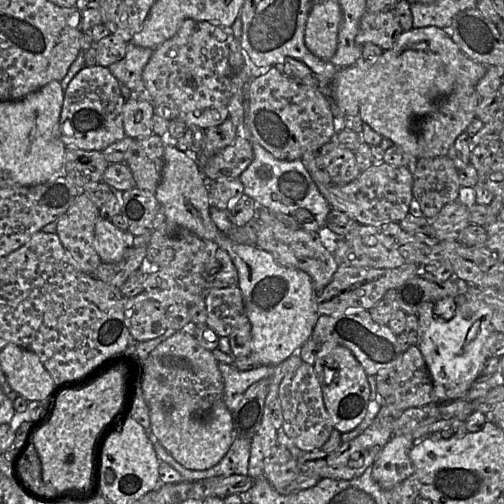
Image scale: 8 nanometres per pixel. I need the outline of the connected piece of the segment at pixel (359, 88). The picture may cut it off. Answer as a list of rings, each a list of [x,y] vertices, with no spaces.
[[[430,26],[424,28],[413,28],[410,31],[403,31],[396,43],[389,50],[383,51],[380,57],[375,60],[358,60],[356,63],[338,69],[330,85],[330,98],[338,105],[343,114],[358,116],[382,137],[387,138],[401,148],[406,157],[406,161],[414,164],[417,160],[417,135],[413,129],[416,118],[425,116],[434,106],[434,103],[441,97],[450,94],[456,86],[476,86],[477,82],[484,76],[487,67],[469,58],[451,39],[444,29]]]

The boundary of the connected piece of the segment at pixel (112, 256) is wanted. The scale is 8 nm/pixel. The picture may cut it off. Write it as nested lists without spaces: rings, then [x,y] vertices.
[[[99,217],[95,224],[95,248],[103,263],[117,263],[120,262],[126,251],[129,249],[125,236],[128,231],[122,231],[111,222],[111,220]]]

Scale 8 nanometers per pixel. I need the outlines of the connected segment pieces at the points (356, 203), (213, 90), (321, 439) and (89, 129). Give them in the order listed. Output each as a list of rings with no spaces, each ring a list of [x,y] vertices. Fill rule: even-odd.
[[[306,152],[301,158],[312,180],[329,205],[346,213],[349,217],[364,225],[381,225],[399,222],[411,209],[414,199],[412,193],[413,169],[409,164],[392,166],[386,163],[372,165],[361,172],[353,181],[339,185],[331,181],[328,174],[317,163],[318,152]]]
[[[185,19],[177,33],[153,50],[143,70],[143,81],[154,114],[167,120],[180,119],[188,126],[204,130],[221,124],[229,117],[228,102],[231,97],[231,76],[249,62],[241,48],[240,40],[233,35],[232,27],[215,22]]]
[[[302,362],[280,383],[278,398],[281,402],[283,423],[281,429],[303,452],[321,449],[334,429],[325,408],[323,395],[314,365]]]
[[[94,65],[82,68],[64,91],[59,119],[58,136],[66,146],[84,150],[102,151],[126,135],[123,126],[123,106],[126,99],[119,81],[108,67]]]

